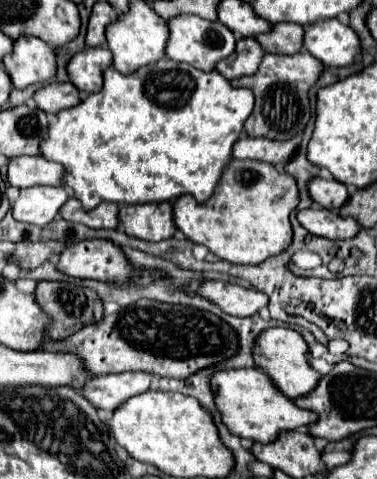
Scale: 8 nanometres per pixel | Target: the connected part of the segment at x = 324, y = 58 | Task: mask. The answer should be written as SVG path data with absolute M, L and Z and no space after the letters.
M337 18L305 28L305 48L325 66L351 66L359 56L359 36Z

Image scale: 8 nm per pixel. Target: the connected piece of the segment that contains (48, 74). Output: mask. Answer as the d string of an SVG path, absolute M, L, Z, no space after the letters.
M21 36L13 42L13 46L13 52L3 58L3 64L17 90L47 82L57 76L55 52L53 48L43 44L43 40Z

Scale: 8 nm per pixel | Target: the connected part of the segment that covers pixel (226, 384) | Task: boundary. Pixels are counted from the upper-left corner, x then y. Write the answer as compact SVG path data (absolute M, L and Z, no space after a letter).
M239 368L239 370L215 370L211 376L211 390L215 408L221 414L223 424L231 434L257 440L261 444L273 442L281 430L295 430L315 422L317 414L311 410L297 408L285 394L281 394L275 384L257 368Z

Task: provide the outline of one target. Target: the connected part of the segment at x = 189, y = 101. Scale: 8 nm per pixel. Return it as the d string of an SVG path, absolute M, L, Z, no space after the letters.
M163 58L155 64L143 66L137 72L123 76L121 72L115 72L115 68L105 70L103 74L103 90L99 94L91 94L87 96L81 104L61 110L57 114L57 120L49 124L47 136L41 142L41 154L47 160L59 162L67 168L65 174L65 184L71 186L75 190L75 198L79 198L83 202L83 208L89 212L93 208L97 208L101 202L117 202L117 204L155 204L155 202L173 202L183 194L193 194L199 202L209 200L211 192L215 192L215 184L219 184L219 176L223 176L223 168L227 168L227 164L233 158L233 144L243 136L243 124L249 118L253 110L253 94L247 88L233 88L219 72L211 70L211 72L203 72L197 70L185 62L173 62L169 58Z

